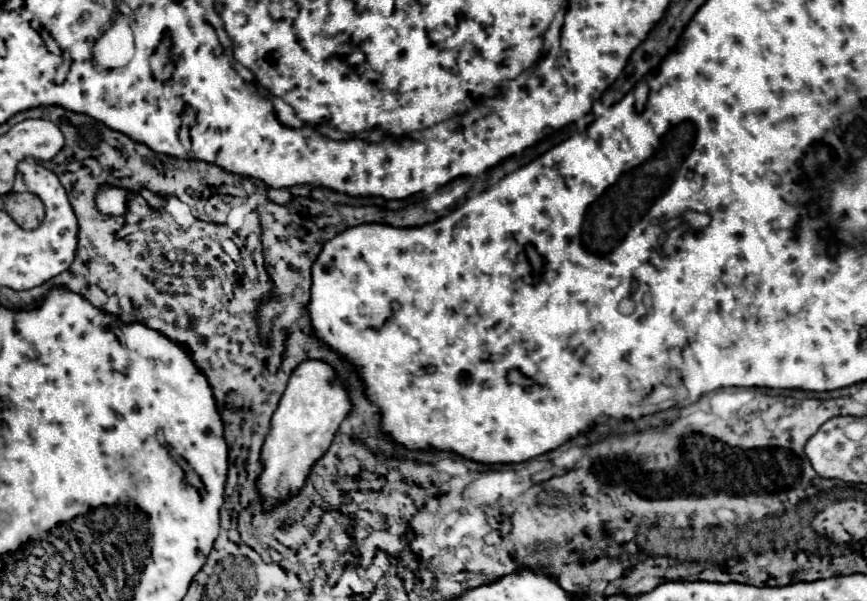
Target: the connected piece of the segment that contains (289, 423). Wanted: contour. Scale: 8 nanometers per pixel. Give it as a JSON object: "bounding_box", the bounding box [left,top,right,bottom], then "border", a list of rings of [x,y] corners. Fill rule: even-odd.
{"bounding_box":[259,360,351,508],"border":[[[305,360],[295,368],[279,408],[271,418],[271,432],[261,450],[265,470],[259,478],[259,490],[265,496],[267,508],[301,490],[311,466],[327,452],[341,422],[351,414],[351,406],[345,382],[337,378],[331,364]]]}

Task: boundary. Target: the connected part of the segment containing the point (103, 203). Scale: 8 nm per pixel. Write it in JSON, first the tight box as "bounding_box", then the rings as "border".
{"bounding_box":[97,186,127,216],"border":[[[103,186],[97,192],[97,208],[103,214],[111,214],[111,216],[119,216],[127,212],[127,192],[121,188],[113,188],[113,186]]]}

